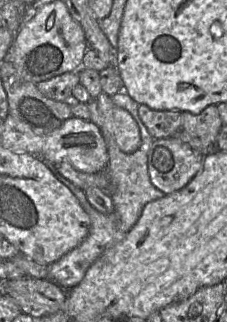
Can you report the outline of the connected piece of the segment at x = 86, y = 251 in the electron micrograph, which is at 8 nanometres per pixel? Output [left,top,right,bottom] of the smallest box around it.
[43,92,165,290]

